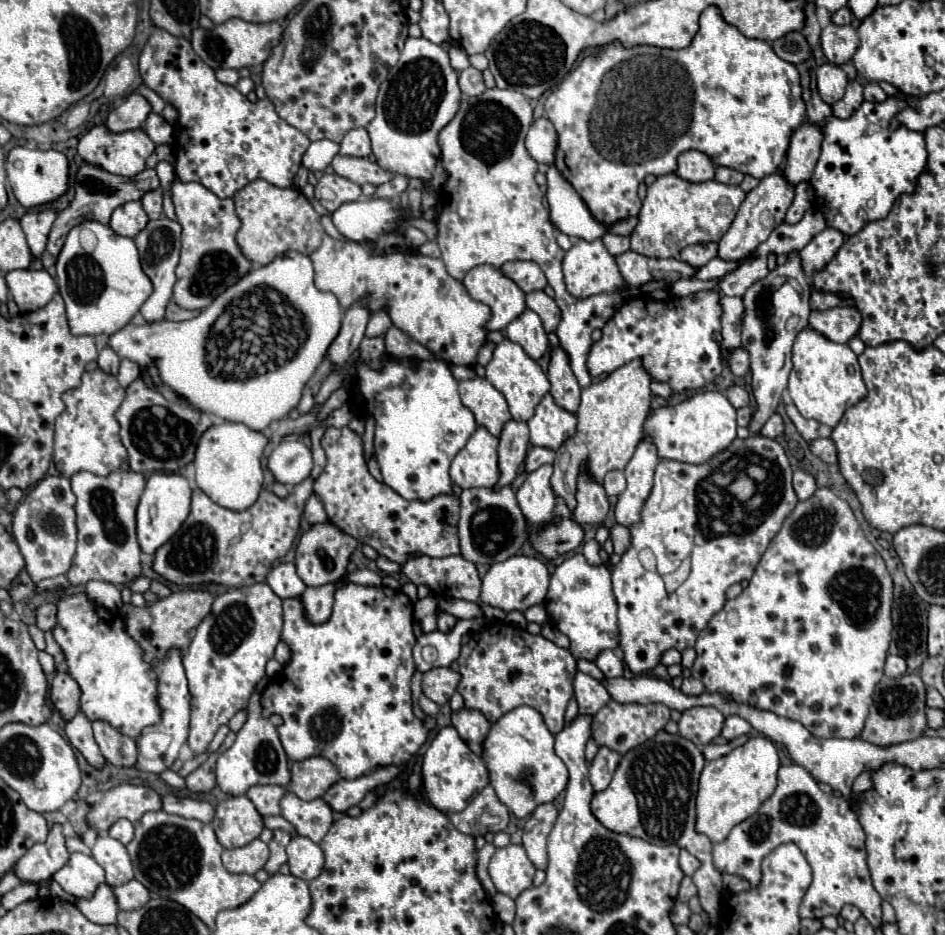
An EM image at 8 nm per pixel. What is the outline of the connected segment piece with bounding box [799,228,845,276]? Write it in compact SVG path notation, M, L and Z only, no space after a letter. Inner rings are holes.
M827 228L817 234L810 243L799 251L801 266L807 276L813 276L815 272L823 270L827 262L837 254L839 246L843 244L843 234L835 228Z

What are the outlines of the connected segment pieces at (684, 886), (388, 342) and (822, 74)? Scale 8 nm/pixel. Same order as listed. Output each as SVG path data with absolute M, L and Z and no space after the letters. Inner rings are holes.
M685 876L680 884L677 900L688 902L695 895L697 895L696 886L693 884L691 877Z
M391 326L385 334L385 352L393 358L411 358L417 356L419 360L427 360L431 358L431 352L427 348L423 348L421 344L417 344L415 340L411 340L407 334L403 334L399 328Z
M823 64L815 70L815 78L817 78L819 96L823 98L823 102L835 104L843 98L845 86L847 86L849 80L847 80L847 74L839 66Z

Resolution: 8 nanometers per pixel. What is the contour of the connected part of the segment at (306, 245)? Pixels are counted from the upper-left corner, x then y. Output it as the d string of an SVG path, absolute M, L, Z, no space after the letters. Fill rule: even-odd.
M255 180L241 188L235 196L237 216L241 220L241 230L237 232L237 244L243 254L255 262L265 266L279 254L287 250L295 250L299 254L311 254L321 246L321 236L325 234L321 226L321 216L313 210L307 198L295 188L277 188L265 180Z

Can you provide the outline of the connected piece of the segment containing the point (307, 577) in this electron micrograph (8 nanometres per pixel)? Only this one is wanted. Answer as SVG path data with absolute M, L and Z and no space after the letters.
M331 522L311 526L311 530L307 530L301 536L301 540L297 544L297 550L295 550L295 566L297 566L299 578L307 586L323 586L323 584L337 582L337 580L345 578L347 564L349 564L349 556L351 556L351 552L357 546L359 546L359 542L355 538L343 534L343 530L339 530Z

